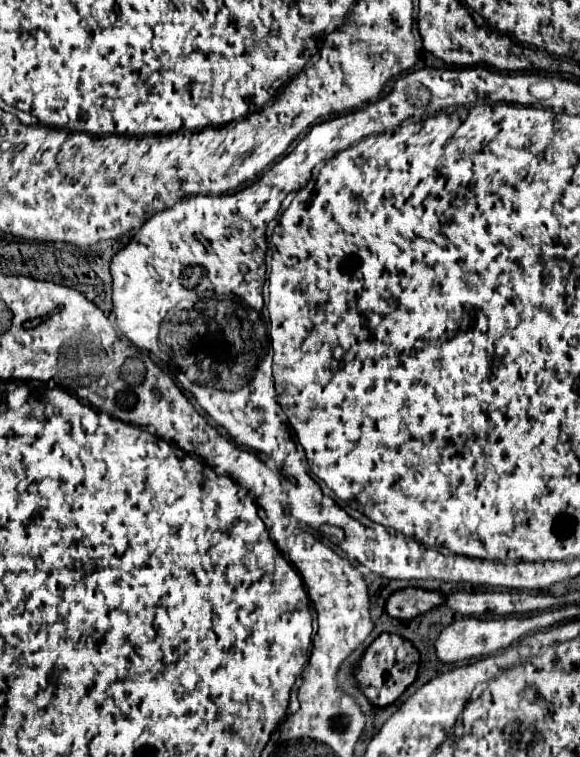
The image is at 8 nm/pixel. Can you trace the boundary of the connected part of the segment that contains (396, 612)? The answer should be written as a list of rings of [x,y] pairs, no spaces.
[[[406,587],[396,593],[392,593],[386,601],[386,613],[396,619],[414,619],[416,615],[422,615],[430,611],[432,607],[438,607],[444,601],[440,593],[426,591],[426,589],[416,589],[416,587]]]

